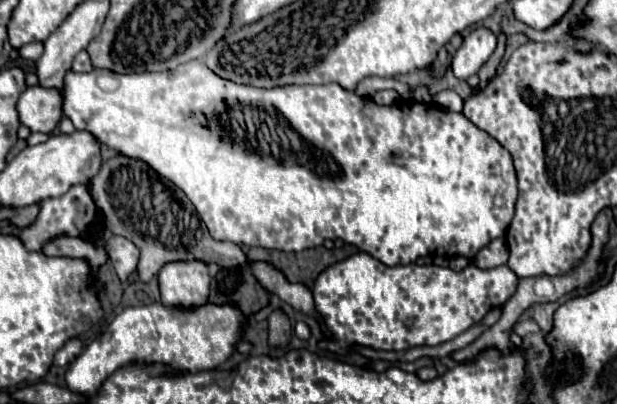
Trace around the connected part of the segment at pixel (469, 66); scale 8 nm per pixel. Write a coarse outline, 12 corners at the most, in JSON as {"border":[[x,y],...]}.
{"border":[[487,28],[463,38],[451,60],[459,80],[477,74],[489,60],[497,38]]}

